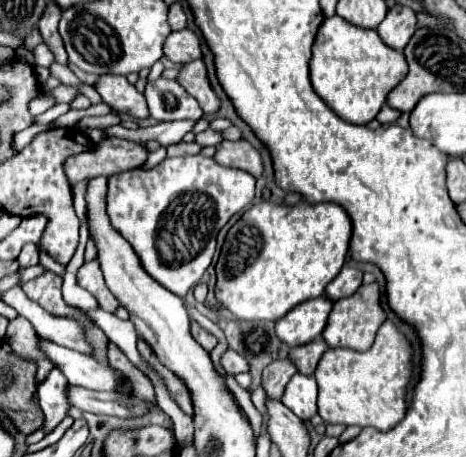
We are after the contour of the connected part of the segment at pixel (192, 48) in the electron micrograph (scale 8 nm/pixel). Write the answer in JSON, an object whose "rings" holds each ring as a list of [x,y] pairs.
{"rings":[[[173,31],[165,41],[165,57],[173,63],[189,63],[201,59],[201,41],[191,31]]]}

